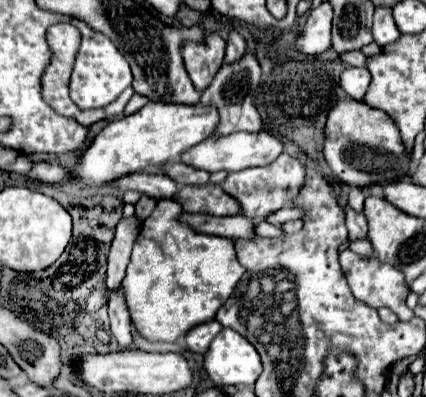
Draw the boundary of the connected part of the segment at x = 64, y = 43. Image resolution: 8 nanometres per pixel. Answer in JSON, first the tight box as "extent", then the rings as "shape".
{"extent":[42,23,134,126],"shape":[[[70,23],[53,25],[48,28],[46,39],[52,51],[52,57],[42,76],[42,98],[44,98],[58,114],[62,114],[62,116],[72,116],[72,118],[76,118],[76,120],[78,120],[80,124],[84,124],[84,126],[92,126],[92,124],[98,122],[98,120],[104,120],[104,118],[108,118],[108,116],[118,116],[118,114],[122,114],[126,102],[128,102],[130,96],[134,94],[132,88],[126,88],[116,102],[112,102],[112,104],[108,104],[108,106],[100,108],[100,110],[78,110],[78,108],[74,106],[74,102],[70,100],[70,96],[68,96],[68,82],[70,82],[75,57],[81,42],[81,34],[75,26],[72,26]]]}

